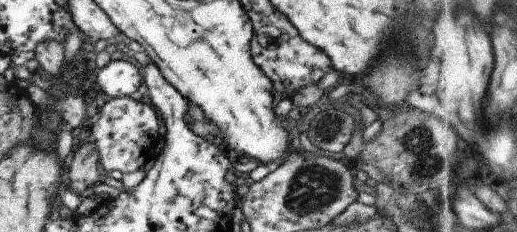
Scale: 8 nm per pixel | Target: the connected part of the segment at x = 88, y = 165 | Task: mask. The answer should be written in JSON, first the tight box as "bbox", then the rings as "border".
{"bbox":[67,139,99,197],"border":[[[88,139],[83,142],[69,160],[67,166],[67,186],[69,190],[81,197],[99,176],[98,151],[95,144]]]}

